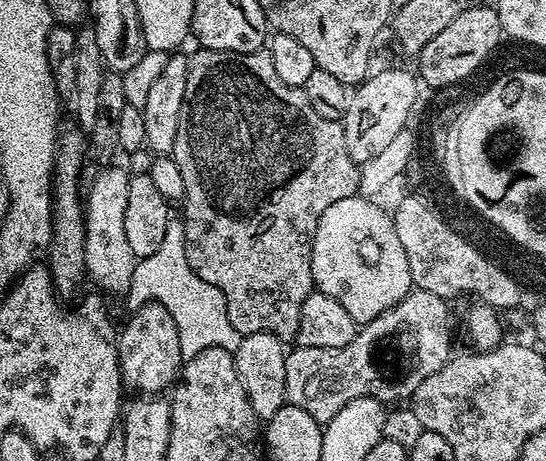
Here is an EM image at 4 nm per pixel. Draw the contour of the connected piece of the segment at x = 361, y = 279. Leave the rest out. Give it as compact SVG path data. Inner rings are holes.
M360 195L331 203L331 207L323 211L319 227L315 227L311 251L311 271L316 292L331 295L331 299L336 299L351 314L351 319L359 323L374 321L376 317L383 315L383 311L399 304L414 288L411 267L407 267L403 243L399 243L399 235L395 235L393 218L388 212L384 213L377 204L376 200Z

